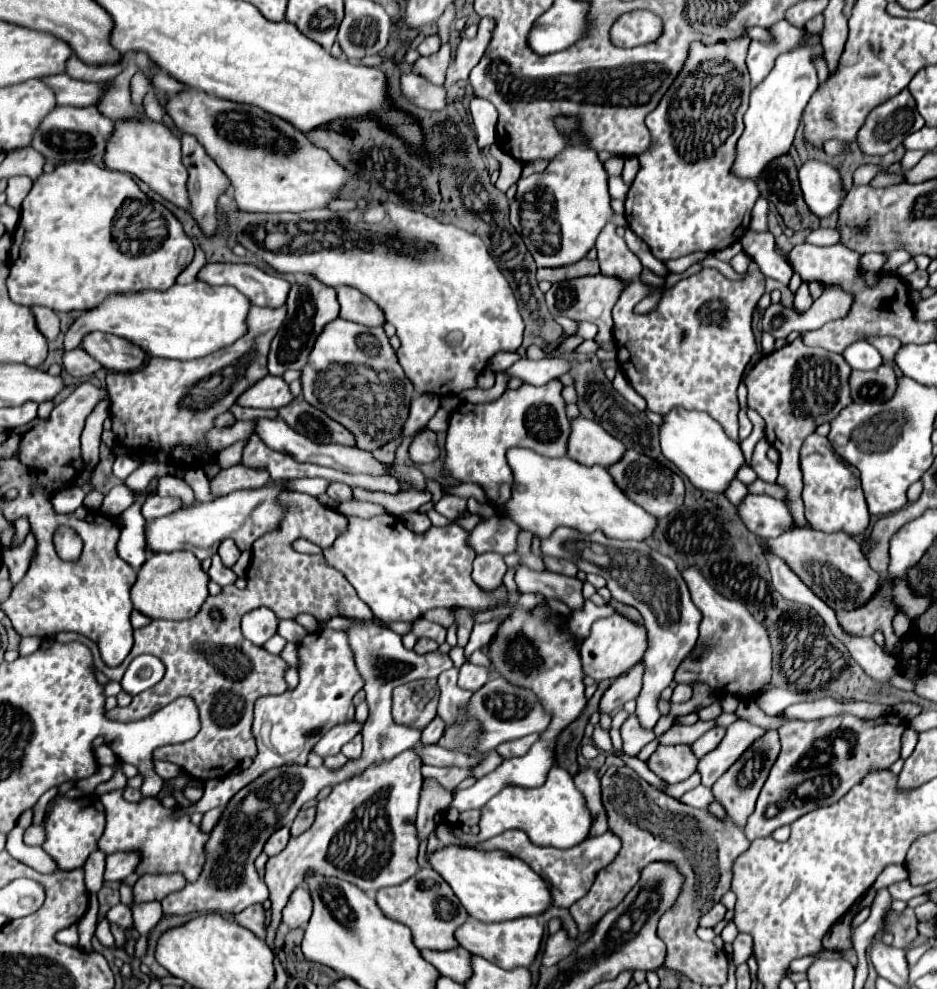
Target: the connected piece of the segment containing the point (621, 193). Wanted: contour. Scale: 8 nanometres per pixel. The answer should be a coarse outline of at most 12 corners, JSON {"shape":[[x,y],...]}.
{"shape":[[610,177],[612,199],[626,199],[628,185],[622,177]]}

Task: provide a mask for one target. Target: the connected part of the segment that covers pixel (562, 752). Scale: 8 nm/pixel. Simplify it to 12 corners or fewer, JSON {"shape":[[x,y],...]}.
{"shape":[[614,679],[598,683],[594,695],[574,723],[560,735],[554,763],[574,777],[580,769],[578,745],[584,727],[598,711],[602,695]]}

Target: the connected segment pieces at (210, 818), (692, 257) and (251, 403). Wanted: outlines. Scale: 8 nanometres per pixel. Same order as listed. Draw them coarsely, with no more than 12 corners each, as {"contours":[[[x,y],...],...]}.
{"contours":[[[210,809],[204,815],[200,829],[210,833],[216,827],[224,809]],[[702,251],[666,261],[668,271],[684,273],[690,265],[710,257]],[[266,375],[236,403],[280,409],[292,401],[282,377]]]}

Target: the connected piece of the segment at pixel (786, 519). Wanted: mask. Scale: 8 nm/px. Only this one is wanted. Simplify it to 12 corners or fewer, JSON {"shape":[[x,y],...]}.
{"shape":[[746,495],[736,507],[760,539],[794,525],[784,501]]}

